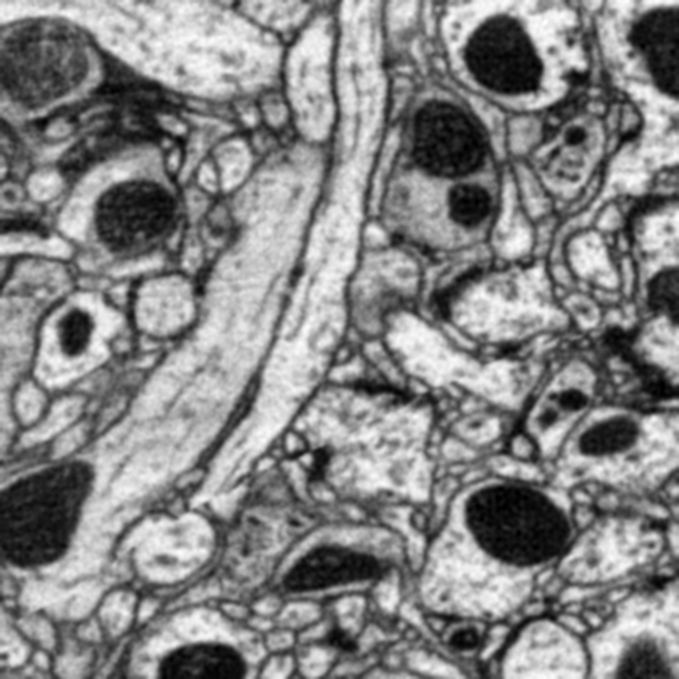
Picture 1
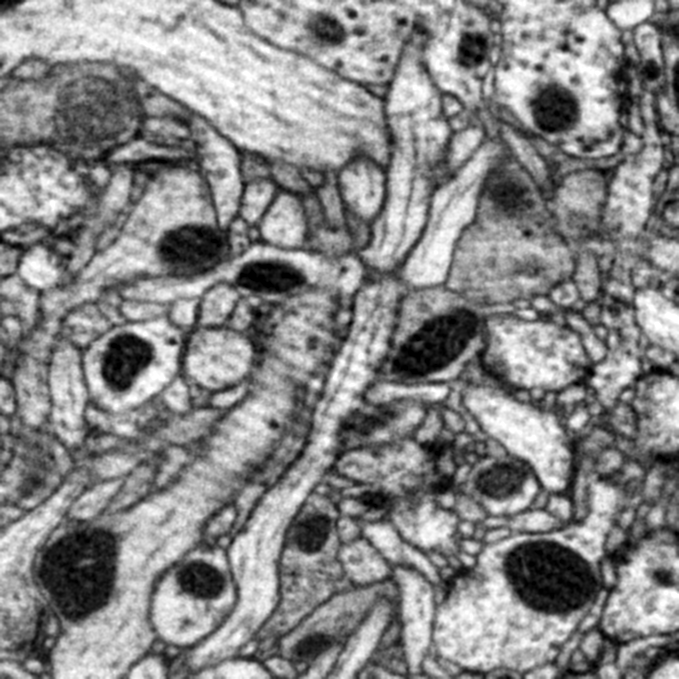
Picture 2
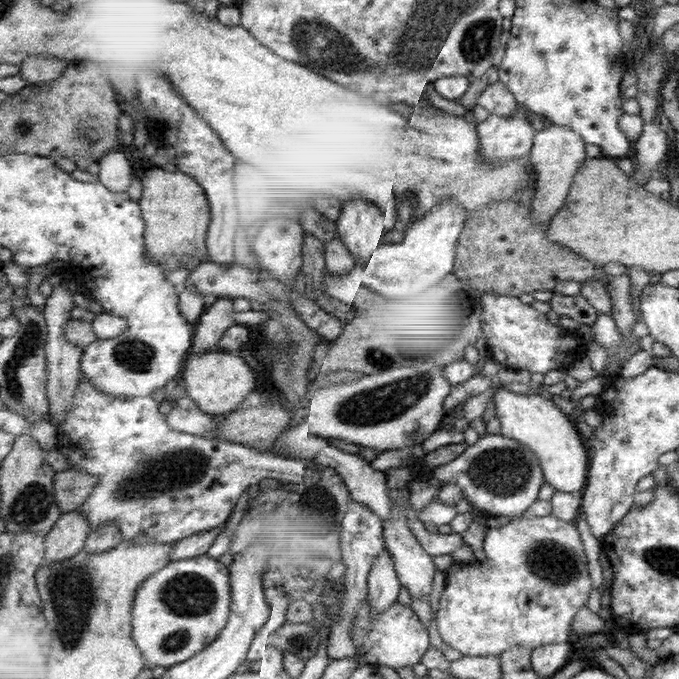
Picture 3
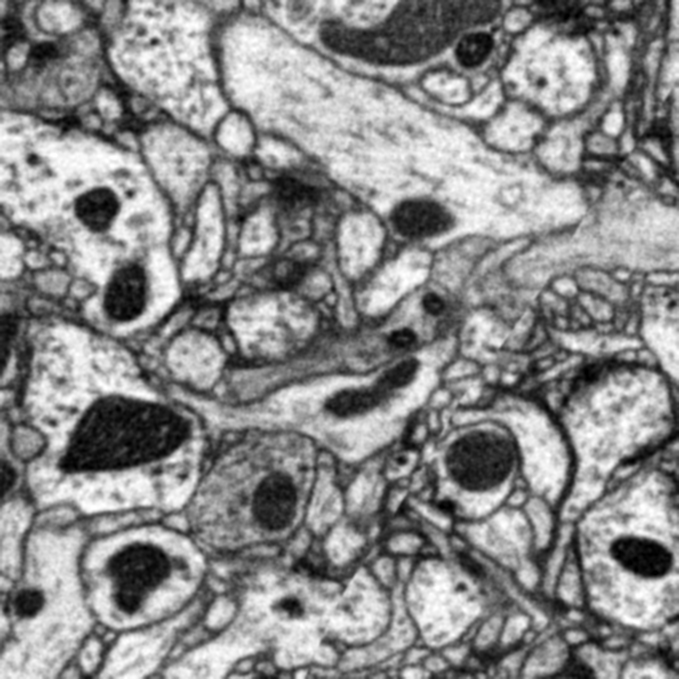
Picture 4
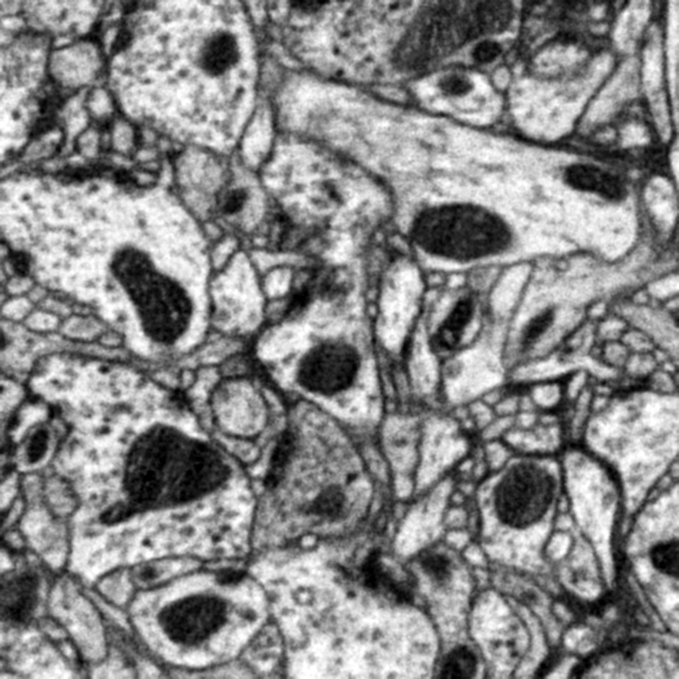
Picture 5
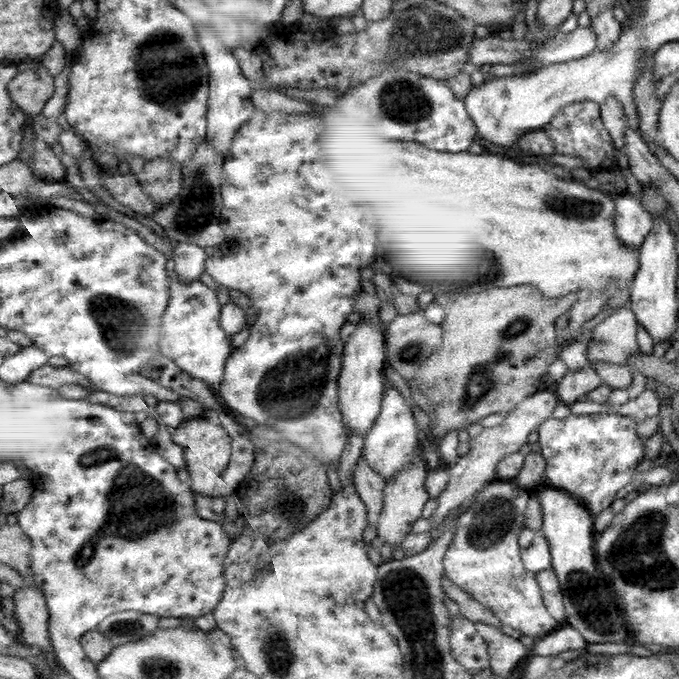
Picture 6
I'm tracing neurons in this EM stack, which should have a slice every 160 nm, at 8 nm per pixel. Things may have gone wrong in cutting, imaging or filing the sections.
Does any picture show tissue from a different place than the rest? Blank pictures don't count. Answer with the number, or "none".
none

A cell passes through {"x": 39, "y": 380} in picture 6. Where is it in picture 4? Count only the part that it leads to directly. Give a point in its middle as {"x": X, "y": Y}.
{"x": 55, "y": 283}

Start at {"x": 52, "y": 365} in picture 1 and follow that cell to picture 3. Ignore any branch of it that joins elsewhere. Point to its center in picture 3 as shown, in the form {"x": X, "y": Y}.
{"x": 24, "y": 203}

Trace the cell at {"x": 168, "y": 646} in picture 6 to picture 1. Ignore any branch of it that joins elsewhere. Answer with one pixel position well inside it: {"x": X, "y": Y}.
{"x": 175, "y": 544}

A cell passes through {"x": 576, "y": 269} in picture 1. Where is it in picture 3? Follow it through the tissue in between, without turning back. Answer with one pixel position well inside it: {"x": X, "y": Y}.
{"x": 675, "y": 319}

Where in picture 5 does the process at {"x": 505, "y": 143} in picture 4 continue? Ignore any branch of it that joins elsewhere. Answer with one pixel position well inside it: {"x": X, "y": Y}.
{"x": 543, "y": 110}

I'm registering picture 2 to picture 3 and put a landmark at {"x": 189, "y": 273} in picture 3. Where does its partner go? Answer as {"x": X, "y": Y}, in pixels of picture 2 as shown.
{"x": 192, "y": 260}

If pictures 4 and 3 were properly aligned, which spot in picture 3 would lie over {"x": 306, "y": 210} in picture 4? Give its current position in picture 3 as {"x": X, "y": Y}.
{"x": 316, "y": 236}

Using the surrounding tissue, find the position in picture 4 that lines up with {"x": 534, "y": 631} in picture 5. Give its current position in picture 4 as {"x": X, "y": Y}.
{"x": 478, "y": 599}

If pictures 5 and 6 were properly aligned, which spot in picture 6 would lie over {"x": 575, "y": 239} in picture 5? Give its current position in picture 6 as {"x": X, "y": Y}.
{"x": 534, "y": 260}

